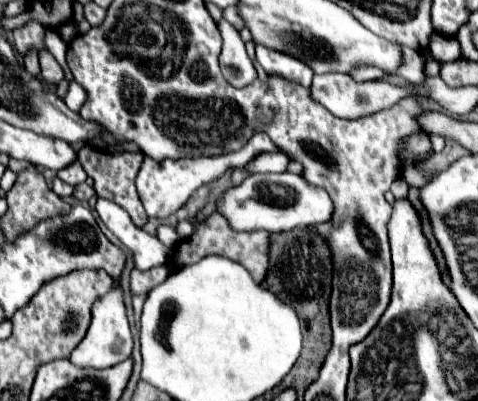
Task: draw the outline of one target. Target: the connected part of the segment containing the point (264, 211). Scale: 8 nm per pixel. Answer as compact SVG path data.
M252 174L240 186L224 190L216 200L216 210L230 222L230 228L238 232L288 232L298 226L330 220L332 200L324 190L310 186L298 174Z

